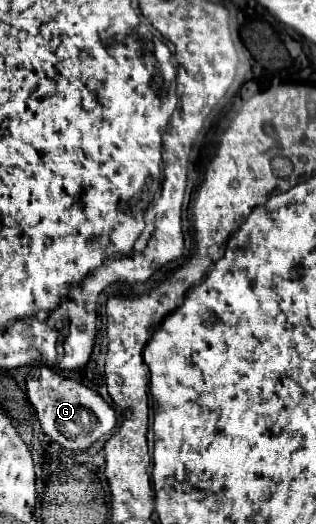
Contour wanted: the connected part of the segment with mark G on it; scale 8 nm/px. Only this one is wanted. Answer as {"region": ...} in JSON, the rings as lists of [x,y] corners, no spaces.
{"region":[[[37,366],[27,376],[27,398],[43,426],[43,432],[67,450],[87,450],[99,438],[111,434],[117,426],[115,410],[87,386],[63,378],[47,366]]]}

